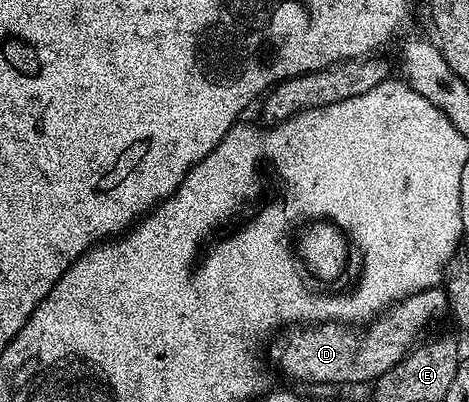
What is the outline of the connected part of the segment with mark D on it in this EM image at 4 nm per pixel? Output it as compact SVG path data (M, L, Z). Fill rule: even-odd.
M432 286L417 294L411 294L403 301L384 311L379 318L367 323L363 328L356 329L348 324L308 324L303 328L292 328L287 331L284 342L273 348L272 354L284 374L290 374L300 382L368 382L375 383L394 364L398 364L409 354L413 346L421 341L424 329L435 318L448 314L448 297L440 286Z

